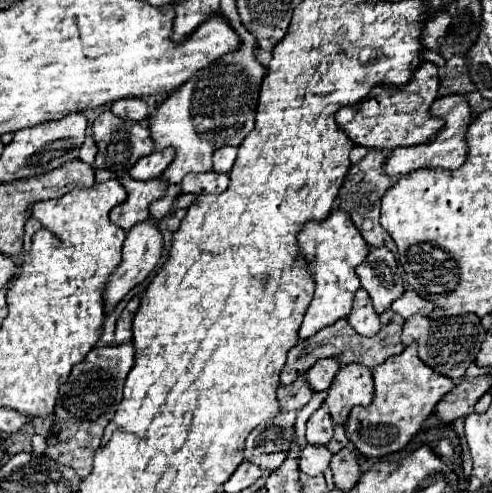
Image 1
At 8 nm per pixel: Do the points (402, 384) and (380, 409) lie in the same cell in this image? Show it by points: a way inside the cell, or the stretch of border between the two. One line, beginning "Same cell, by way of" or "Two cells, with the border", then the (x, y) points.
Same cell, by way of (384, 408)

